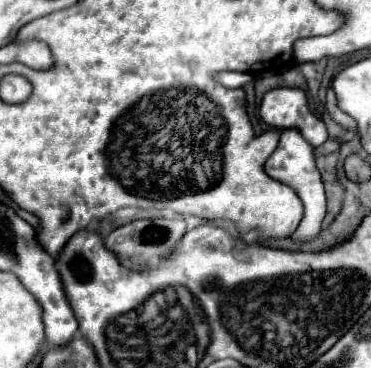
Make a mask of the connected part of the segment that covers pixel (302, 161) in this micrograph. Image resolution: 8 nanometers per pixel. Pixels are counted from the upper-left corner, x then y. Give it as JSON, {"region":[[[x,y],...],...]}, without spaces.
{"region":[[[287,129],[281,133],[281,141],[277,145],[277,149],[273,151],[273,155],[267,159],[265,163],[265,173],[289,187],[295,189],[295,193],[299,195],[299,199],[305,205],[305,217],[299,223],[297,231],[293,233],[295,239],[311,239],[321,231],[321,221],[325,217],[325,191],[323,191],[323,181],[321,181],[321,173],[315,167],[315,159],[313,159],[313,147],[295,131],[295,129]]]}

